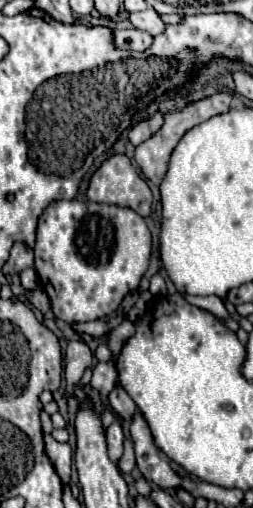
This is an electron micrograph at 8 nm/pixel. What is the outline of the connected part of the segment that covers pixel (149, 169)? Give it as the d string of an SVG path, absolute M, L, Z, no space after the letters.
M214 93L212 97L204 97L204 99L200 99L200 101L188 103L182 111L170 111L170 113L166 113L166 115L164 115L164 125L162 125L150 139L146 139L144 143L140 143L140 145L136 147L136 163L138 163L138 167L142 169L142 173L144 173L154 185L160 185L160 181L162 181L166 169L168 169L168 157L170 157L172 149L176 147L176 143L182 139L182 135L184 135L188 129L192 129L194 125L198 125L198 123L202 123L202 121L206 121L206 119L218 115L218 113L228 111L230 105L232 105L232 99L234 99L232 93Z

